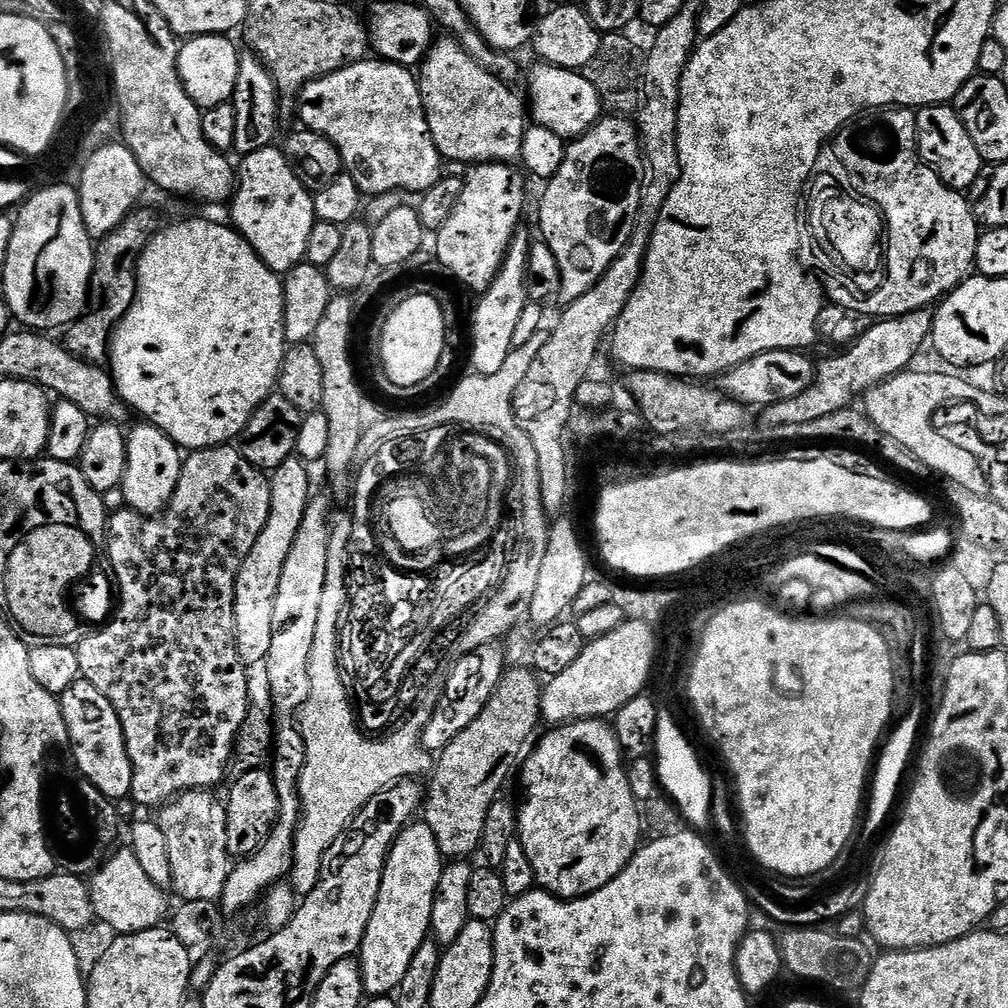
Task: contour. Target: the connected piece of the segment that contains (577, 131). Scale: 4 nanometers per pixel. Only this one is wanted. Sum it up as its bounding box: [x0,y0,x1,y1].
[527,63,602,142]

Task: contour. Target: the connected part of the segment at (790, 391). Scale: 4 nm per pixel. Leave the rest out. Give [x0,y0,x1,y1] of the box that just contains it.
[718,348,816,410]

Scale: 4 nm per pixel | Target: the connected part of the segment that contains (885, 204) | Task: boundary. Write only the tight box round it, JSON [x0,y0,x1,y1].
[855,164,982,318]

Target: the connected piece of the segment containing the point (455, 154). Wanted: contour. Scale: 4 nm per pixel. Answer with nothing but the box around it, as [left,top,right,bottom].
[418,36,528,166]

